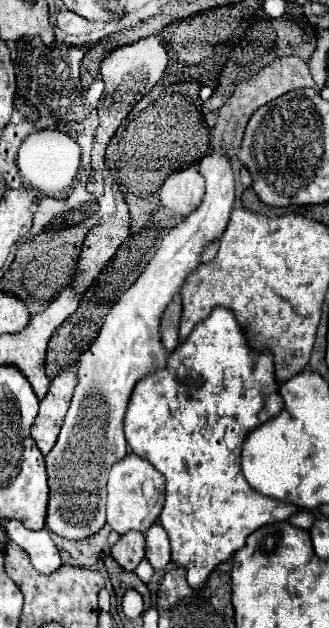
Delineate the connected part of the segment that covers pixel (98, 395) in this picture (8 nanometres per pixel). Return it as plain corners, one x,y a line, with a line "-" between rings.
214,150
206,154
198,162
198,170
206,180
202,204
162,238
158,252
134,282
134,288
112,302
98,338
78,358
80,382
74,390
58,440
46,454
50,486
46,526
62,538
80,540
106,524
106,480
110,466
128,452
122,420
132,388
138,378
166,366
168,352
162,346
160,318
168,302
182,290
188,276
198,270
204,248
220,240
226,232
234,190
234,172
228,152

